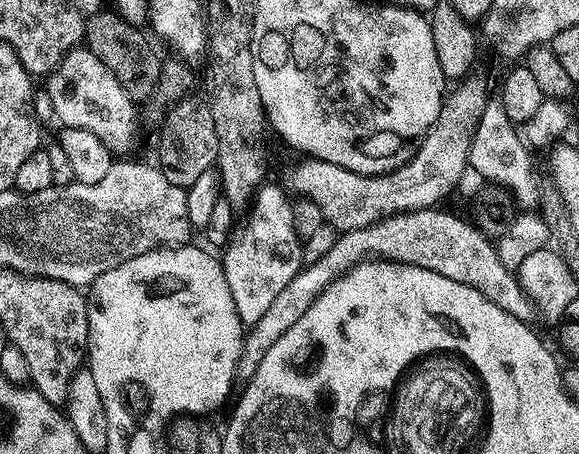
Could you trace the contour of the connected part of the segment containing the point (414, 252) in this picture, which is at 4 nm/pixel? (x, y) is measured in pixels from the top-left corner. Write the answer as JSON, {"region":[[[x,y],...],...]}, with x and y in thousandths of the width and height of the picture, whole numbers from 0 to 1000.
{"region":[[[750,454],[722,467],[689,467],[630,502],[587,513],[572,551],[565,551],[565,559],[542,581],[525,584],[509,612],[489,630],[489,641],[468,663],[468,674],[449,694],[447,705],[428,716],[416,751],[408,835],[421,841],[437,830],[440,815],[447,815],[447,797],[454,797],[454,780],[461,780],[461,771],[468,771],[468,762],[475,762],[475,753],[482,753],[482,744],[523,696],[563,628],[637,566],[658,566],[765,604],[765,612],[779,612],[800,630],[827,639],[827,648],[855,665],[862,683],[876,683],[876,692],[898,705],[919,707],[922,672],[902,641],[895,601],[869,586],[853,531],[817,500],[808,482],[794,485],[786,469],[762,463]]]}

